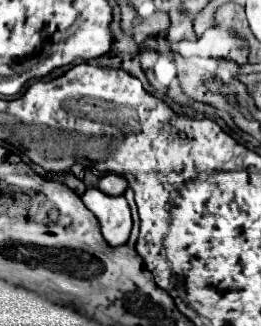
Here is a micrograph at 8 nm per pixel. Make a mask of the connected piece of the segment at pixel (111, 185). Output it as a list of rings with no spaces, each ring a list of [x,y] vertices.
[[[85,173],[83,181],[87,185],[93,185],[93,187],[101,189],[107,195],[123,195],[125,189],[127,189],[127,181],[119,175],[115,175],[115,173],[107,173],[107,175],[101,175],[101,177],[93,177],[93,175]]]

